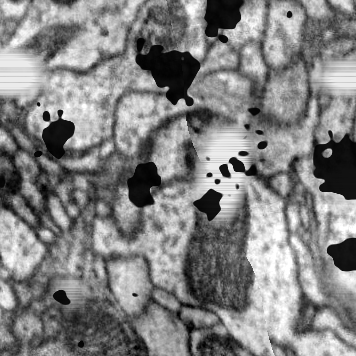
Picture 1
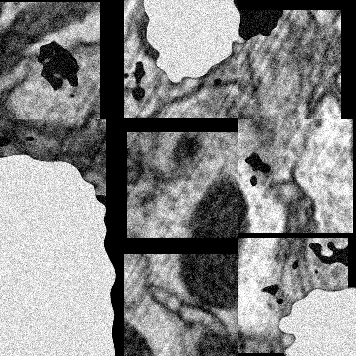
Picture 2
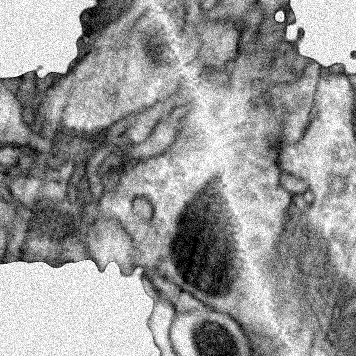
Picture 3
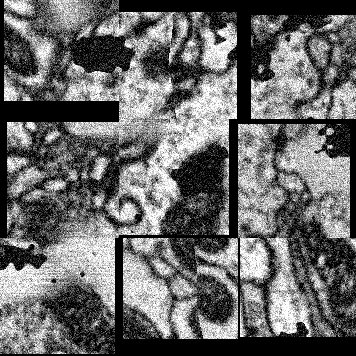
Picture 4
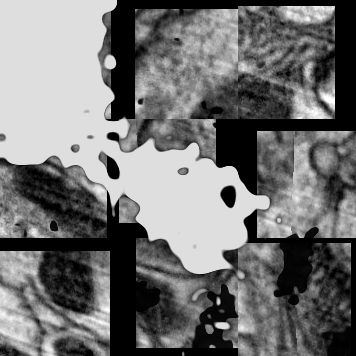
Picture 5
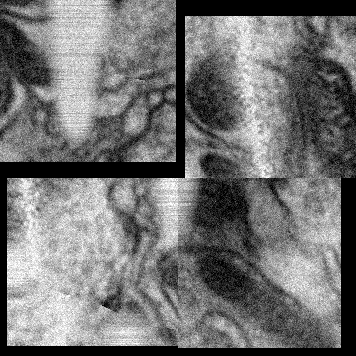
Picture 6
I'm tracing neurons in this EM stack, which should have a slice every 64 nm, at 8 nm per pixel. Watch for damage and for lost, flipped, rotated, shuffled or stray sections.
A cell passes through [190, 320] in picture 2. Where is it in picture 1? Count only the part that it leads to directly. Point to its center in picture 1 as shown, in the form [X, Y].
[196, 318]

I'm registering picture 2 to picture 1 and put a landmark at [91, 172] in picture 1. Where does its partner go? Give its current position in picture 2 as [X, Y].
[74, 154]

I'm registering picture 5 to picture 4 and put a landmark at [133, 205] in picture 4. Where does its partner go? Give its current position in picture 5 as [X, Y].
[160, 101]

